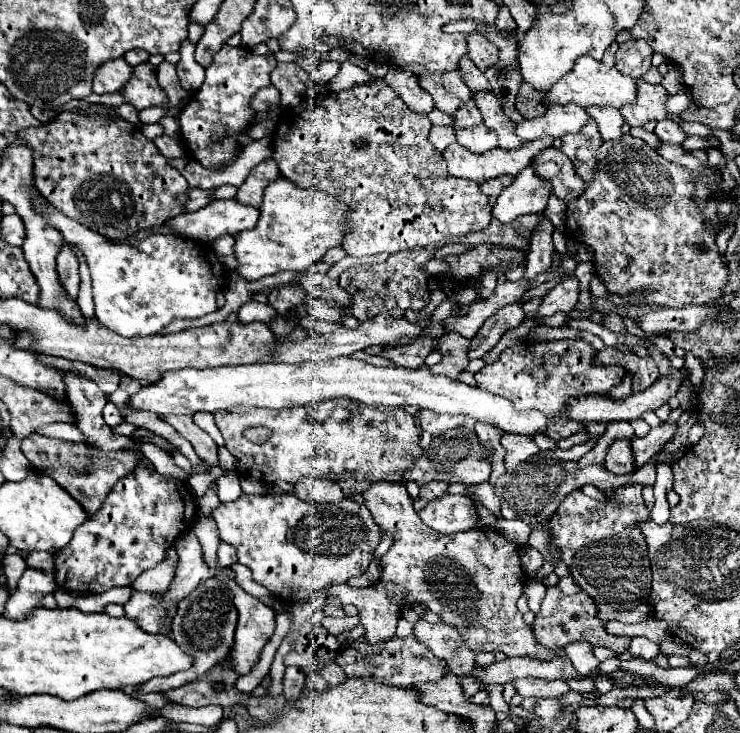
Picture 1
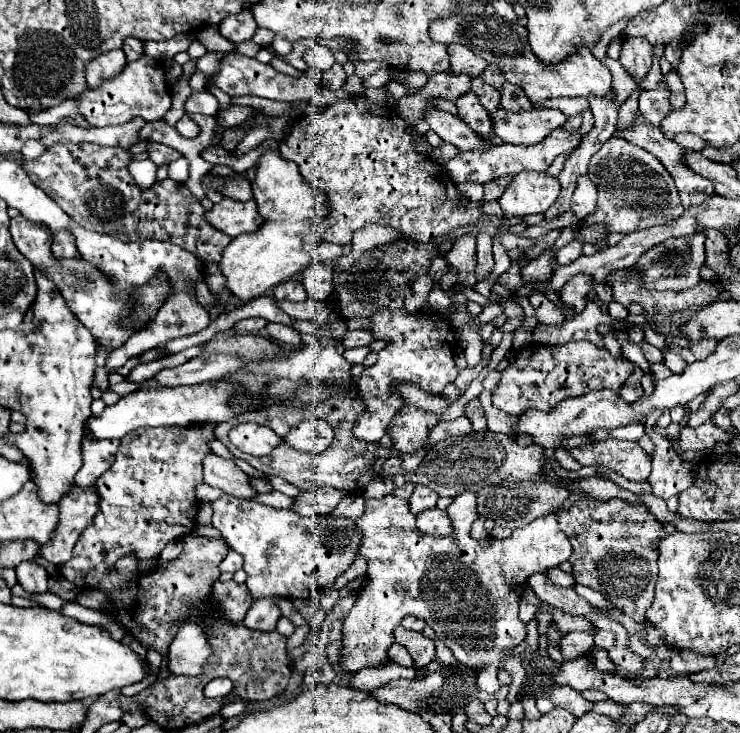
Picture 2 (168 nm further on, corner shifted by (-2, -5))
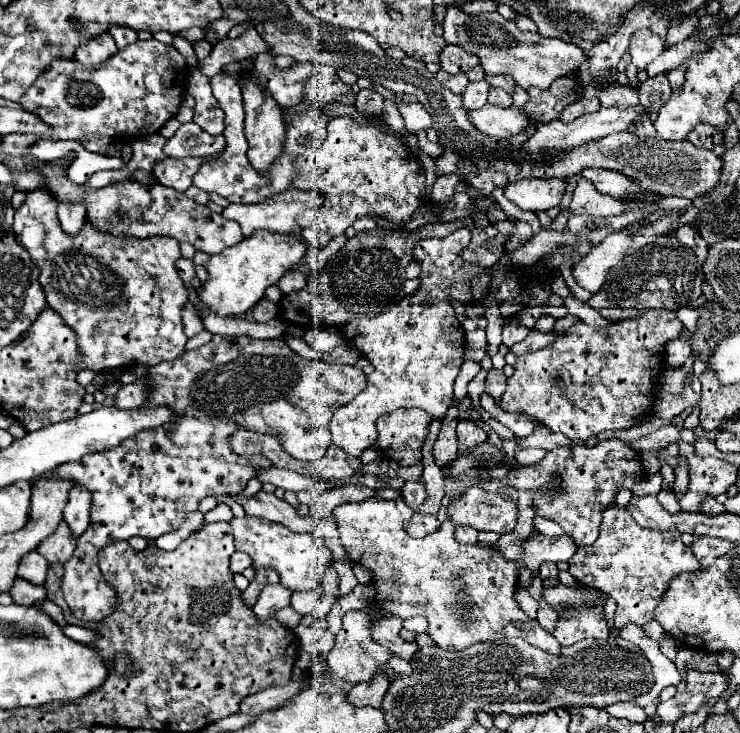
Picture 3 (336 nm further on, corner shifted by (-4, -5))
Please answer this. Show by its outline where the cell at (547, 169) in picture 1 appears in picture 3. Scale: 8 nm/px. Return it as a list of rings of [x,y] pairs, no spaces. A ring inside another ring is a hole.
[[[578,179],[578,185],[576,185],[576,189],[572,193],[572,201],[570,201],[570,213],[610,217],[610,215],[622,215],[626,211],[628,211],[626,201],[620,201],[610,195],[602,195],[590,181]]]

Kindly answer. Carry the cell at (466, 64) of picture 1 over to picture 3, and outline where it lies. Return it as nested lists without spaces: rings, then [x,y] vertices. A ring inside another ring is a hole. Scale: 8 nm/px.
[[[492,87],[488,103],[498,105],[498,107],[512,107],[512,95],[508,95],[504,89],[496,89],[496,87]]]

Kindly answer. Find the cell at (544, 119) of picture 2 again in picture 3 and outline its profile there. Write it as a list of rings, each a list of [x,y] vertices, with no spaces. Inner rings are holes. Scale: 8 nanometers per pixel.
[[[484,105],[480,109],[468,111],[470,123],[482,131],[484,135],[492,137],[510,137],[516,135],[520,129],[530,125],[530,119],[526,113],[522,113],[520,107],[496,107],[496,105]]]

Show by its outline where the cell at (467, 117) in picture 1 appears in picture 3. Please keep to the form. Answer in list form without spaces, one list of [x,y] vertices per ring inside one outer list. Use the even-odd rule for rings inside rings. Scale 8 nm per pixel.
[[[488,81],[468,83],[466,91],[462,93],[464,109],[474,109],[474,107],[486,105],[486,103],[488,103],[488,93],[490,93],[490,83],[488,83]]]

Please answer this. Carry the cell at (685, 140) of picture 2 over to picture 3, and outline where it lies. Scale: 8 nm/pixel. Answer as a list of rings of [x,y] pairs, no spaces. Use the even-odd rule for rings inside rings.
[[[700,123],[694,127],[694,131],[690,131],[688,135],[690,143],[694,143],[696,147],[706,147],[706,149],[714,149],[718,143],[722,143],[724,133],[718,127],[712,127],[708,123]]]

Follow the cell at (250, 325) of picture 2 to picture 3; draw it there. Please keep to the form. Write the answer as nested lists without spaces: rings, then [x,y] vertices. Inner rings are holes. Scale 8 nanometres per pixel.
[[[264,297],[262,301],[256,303],[252,315],[254,315],[254,321],[266,323],[266,321],[270,321],[270,319],[276,319],[276,315],[278,315],[278,305],[272,303],[272,301],[268,301],[268,299]]]

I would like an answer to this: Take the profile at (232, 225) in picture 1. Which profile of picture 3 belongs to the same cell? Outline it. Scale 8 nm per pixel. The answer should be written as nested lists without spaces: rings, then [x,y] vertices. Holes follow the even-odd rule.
[[[290,189],[282,195],[274,195],[272,199],[268,199],[266,203],[256,203],[256,205],[228,205],[222,215],[226,219],[234,219],[240,223],[242,227],[242,233],[246,237],[250,237],[252,233],[264,229],[264,231],[274,231],[274,233],[284,233],[284,235],[292,235],[292,233],[298,233],[300,231],[300,225],[298,225],[298,217],[308,211],[308,209],[316,209],[324,203],[324,197],[322,193],[310,189]]]

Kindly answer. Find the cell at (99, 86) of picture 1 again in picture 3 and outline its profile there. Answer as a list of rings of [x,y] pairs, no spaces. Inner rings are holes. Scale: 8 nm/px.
[[[102,33],[102,35],[98,35],[96,39],[90,39],[88,43],[76,47],[74,57],[76,57],[80,63],[84,63],[86,67],[98,67],[98,65],[102,65],[110,55],[114,55],[114,49],[118,49],[116,43],[114,43],[114,39],[112,39],[108,33]]]

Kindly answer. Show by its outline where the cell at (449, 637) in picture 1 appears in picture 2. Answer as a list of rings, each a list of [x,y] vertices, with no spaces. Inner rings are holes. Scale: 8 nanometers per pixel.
[[[396,627],[394,637],[396,637],[396,643],[400,643],[400,645],[404,645],[408,649],[408,653],[412,655],[412,659],[414,659],[414,663],[418,667],[428,665],[430,661],[434,661],[436,645],[434,645],[434,641],[430,637],[426,637],[422,633],[416,633],[416,631],[402,629],[402,627]]]

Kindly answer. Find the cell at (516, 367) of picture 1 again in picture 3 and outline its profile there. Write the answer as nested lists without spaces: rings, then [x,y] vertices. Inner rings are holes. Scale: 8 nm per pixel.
[[[648,309],[638,317],[616,321],[600,329],[578,321],[566,329],[564,337],[556,339],[548,347],[516,359],[514,375],[508,379],[508,387],[502,395],[502,409],[510,413],[526,413],[550,431],[560,431],[578,441],[586,441],[606,429],[630,429],[644,413],[654,409],[660,375],[664,369],[666,343],[680,339],[682,329],[684,325],[676,313],[662,309]]]

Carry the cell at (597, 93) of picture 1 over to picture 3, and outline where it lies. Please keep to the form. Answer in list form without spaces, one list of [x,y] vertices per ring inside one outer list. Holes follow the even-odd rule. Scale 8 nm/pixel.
[[[448,5],[446,17],[442,21],[444,41],[452,45],[462,45],[466,51],[478,55],[482,69],[488,75],[510,75],[522,89],[540,87],[546,89],[554,79],[574,73],[584,63],[584,51],[562,39],[548,39],[538,33],[520,31],[514,21],[506,21],[500,13],[464,13],[460,5]]]

